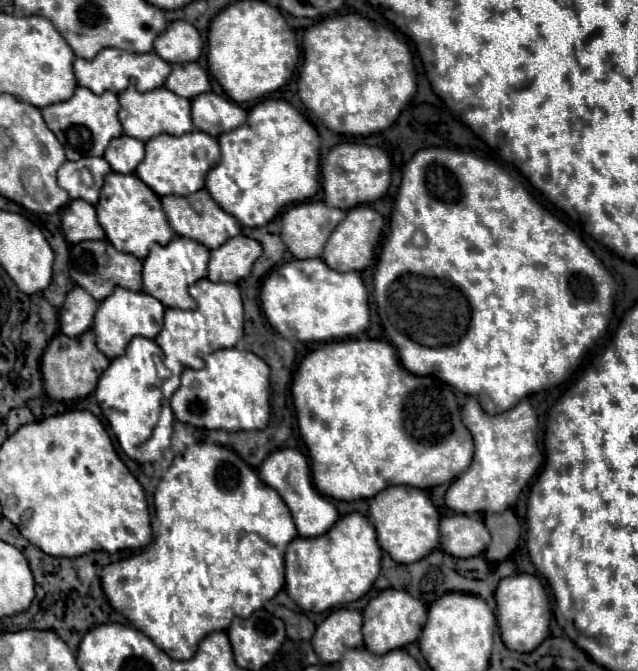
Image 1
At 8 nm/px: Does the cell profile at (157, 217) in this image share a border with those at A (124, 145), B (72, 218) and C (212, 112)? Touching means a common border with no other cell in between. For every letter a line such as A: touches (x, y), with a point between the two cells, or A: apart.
A: touches (121, 172)
B: touches (99, 223)
C: apart

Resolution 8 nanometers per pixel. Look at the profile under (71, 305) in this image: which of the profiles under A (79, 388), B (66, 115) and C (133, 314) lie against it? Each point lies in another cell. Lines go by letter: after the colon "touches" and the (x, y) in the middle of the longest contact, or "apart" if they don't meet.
A: touches (75, 336)
B: apart
C: touches (94, 315)

